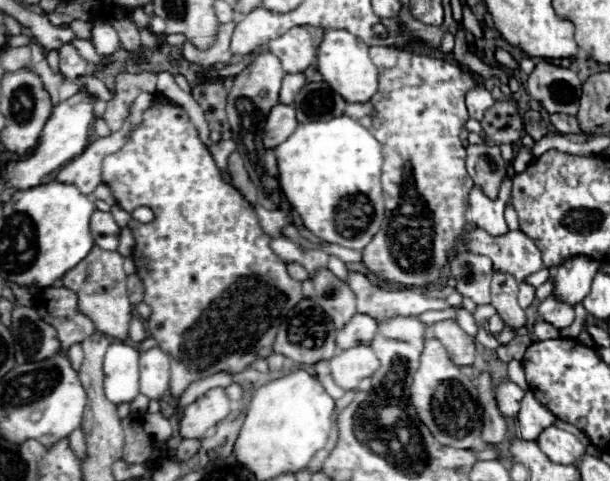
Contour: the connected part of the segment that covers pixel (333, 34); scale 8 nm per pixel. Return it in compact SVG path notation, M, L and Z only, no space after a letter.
M325 30L317 50L317 70L347 102L367 102L377 92L377 68L369 58L369 46L345 30Z

